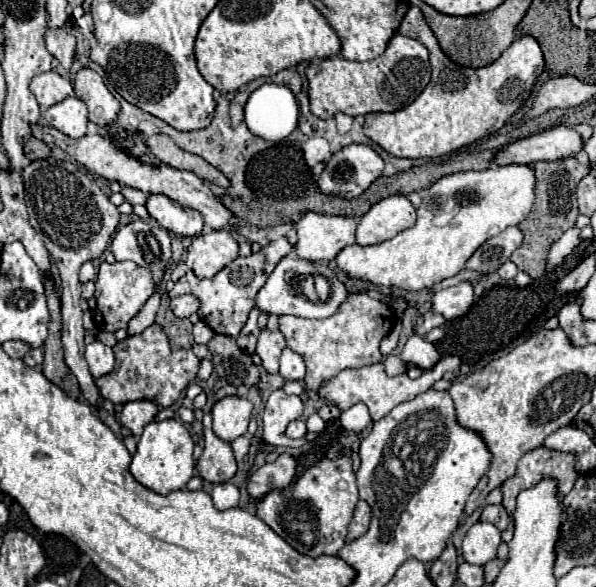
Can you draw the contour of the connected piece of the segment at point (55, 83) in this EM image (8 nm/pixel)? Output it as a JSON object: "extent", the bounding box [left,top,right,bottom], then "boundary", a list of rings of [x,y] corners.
{"extent":[30,71,74,109],"boundary":[[[56,71],[36,75],[30,83],[30,89],[32,89],[32,93],[38,99],[38,105],[42,109],[48,109],[48,107],[64,101],[74,91],[72,83]]]}

